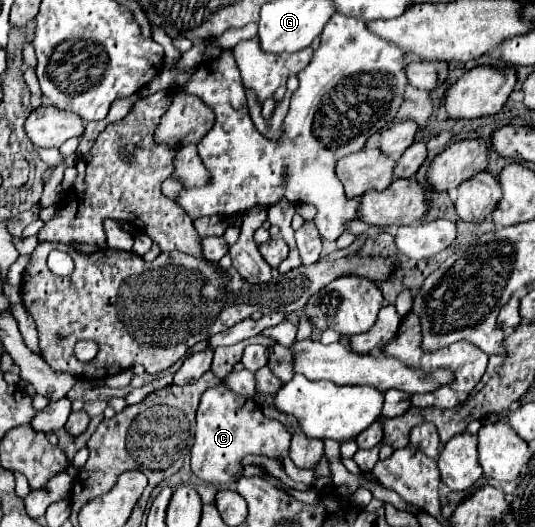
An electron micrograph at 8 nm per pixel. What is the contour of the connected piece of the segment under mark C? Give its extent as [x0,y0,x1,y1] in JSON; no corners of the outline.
[190,383,292,489]

